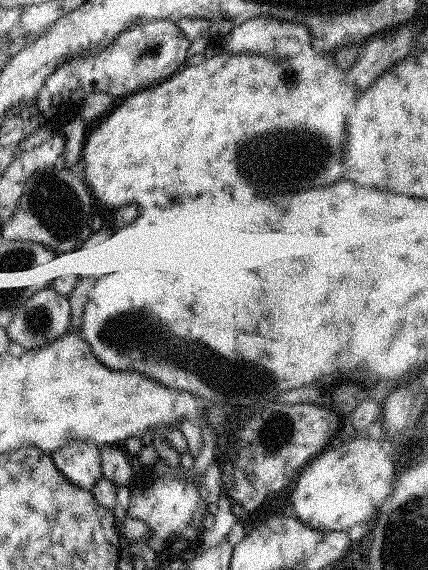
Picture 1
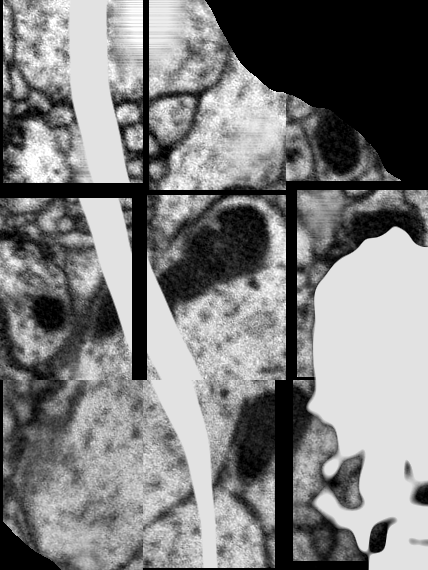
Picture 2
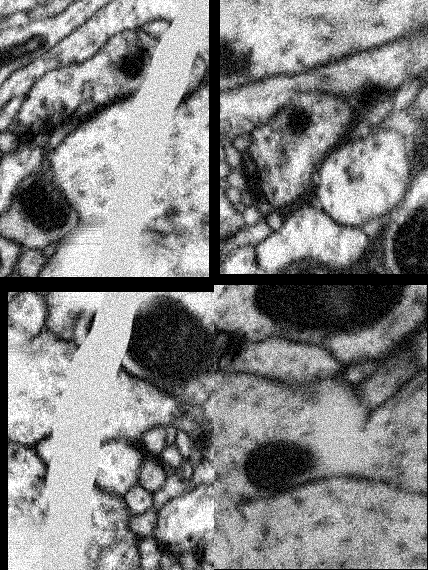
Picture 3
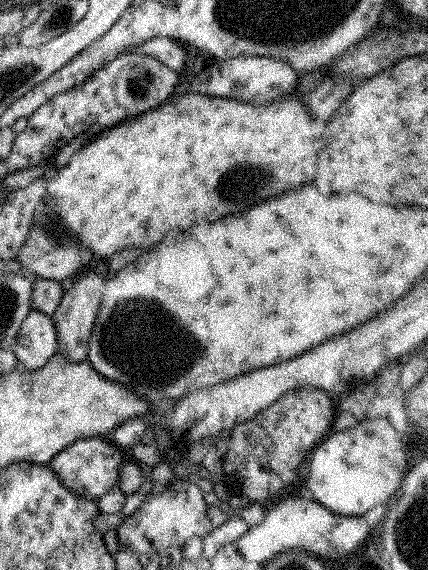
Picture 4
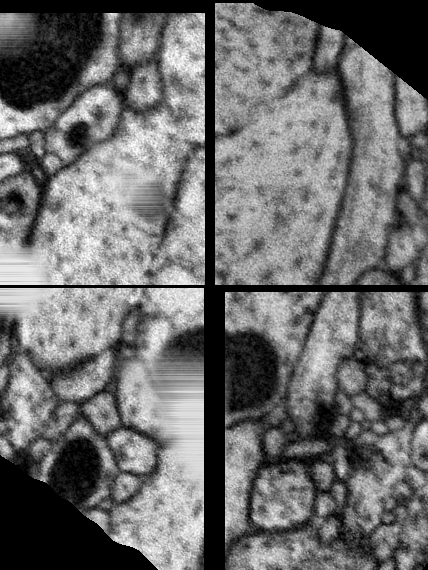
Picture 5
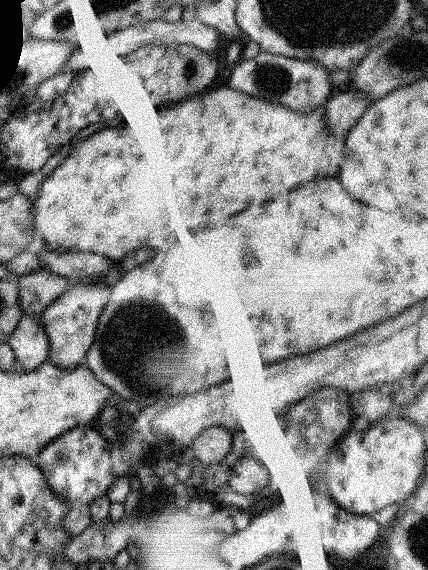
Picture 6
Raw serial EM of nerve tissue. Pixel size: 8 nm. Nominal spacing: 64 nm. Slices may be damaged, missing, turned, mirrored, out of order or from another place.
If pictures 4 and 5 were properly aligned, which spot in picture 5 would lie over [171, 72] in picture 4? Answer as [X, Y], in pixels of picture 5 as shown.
[21, 176]

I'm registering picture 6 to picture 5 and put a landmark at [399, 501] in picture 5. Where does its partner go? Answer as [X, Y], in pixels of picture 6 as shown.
[141, 559]

